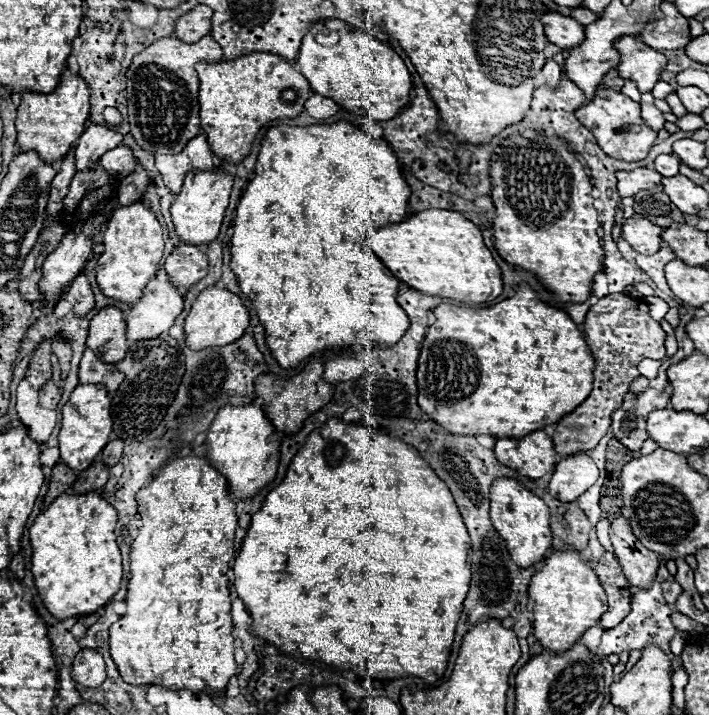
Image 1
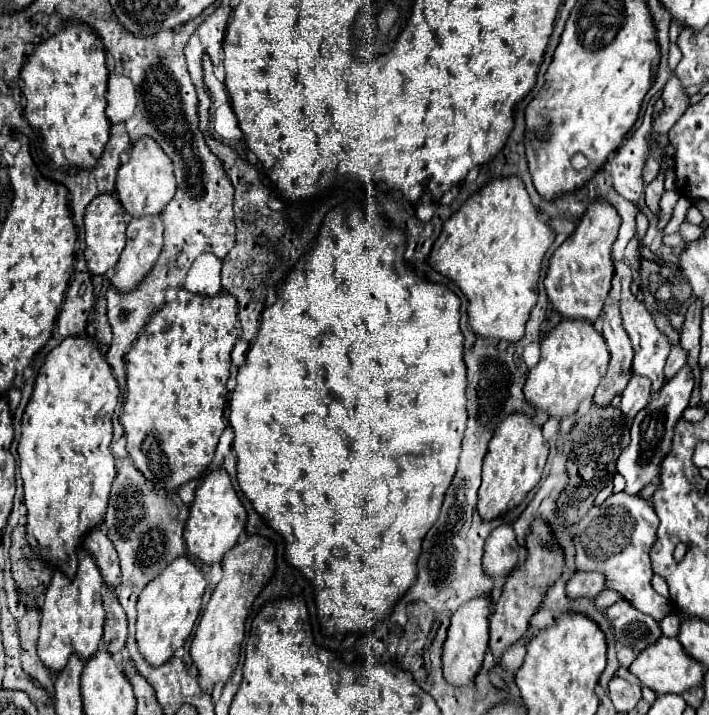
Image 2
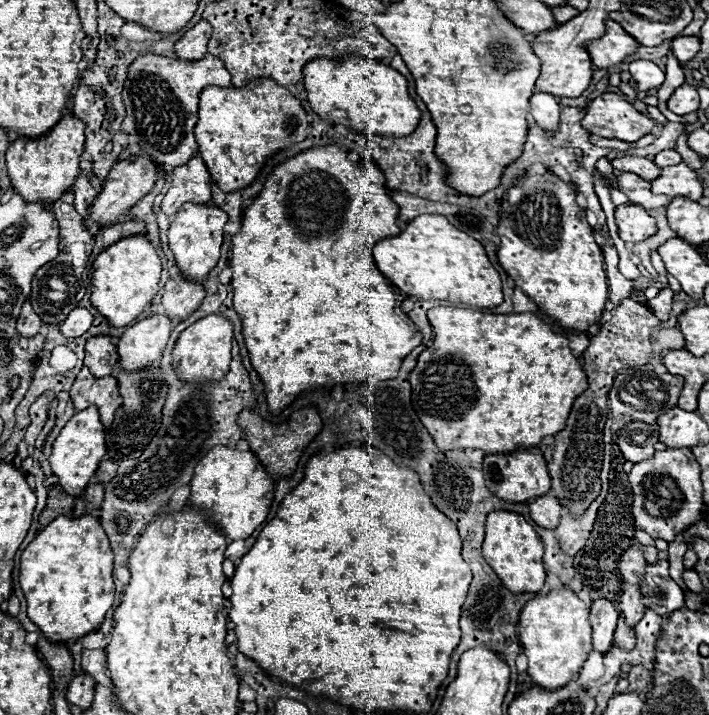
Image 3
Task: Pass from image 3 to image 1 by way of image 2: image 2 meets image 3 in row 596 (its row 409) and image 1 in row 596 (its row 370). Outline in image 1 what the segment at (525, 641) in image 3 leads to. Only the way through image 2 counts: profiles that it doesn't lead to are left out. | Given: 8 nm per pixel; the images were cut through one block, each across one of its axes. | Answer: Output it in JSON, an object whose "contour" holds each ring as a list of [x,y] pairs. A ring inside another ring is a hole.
{"contour":[[[574,550],[552,552],[552,556],[544,560],[542,570],[532,576],[528,594],[534,600],[532,632],[538,642],[554,654],[570,650],[570,646],[574,646],[588,628],[598,624],[600,616],[608,608],[606,594],[596,572],[582,560],[580,552]]]}

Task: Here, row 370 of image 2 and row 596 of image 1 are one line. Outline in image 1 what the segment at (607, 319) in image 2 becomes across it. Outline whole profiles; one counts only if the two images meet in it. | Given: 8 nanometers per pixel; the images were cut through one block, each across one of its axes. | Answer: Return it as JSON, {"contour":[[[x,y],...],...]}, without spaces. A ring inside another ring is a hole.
{"contour":[[[604,552],[602,560],[594,566],[594,572],[600,578],[600,582],[604,584],[602,588],[608,596],[608,610],[602,614],[600,626],[604,630],[614,628],[630,612],[630,600],[632,600],[630,586],[612,552]]]}

